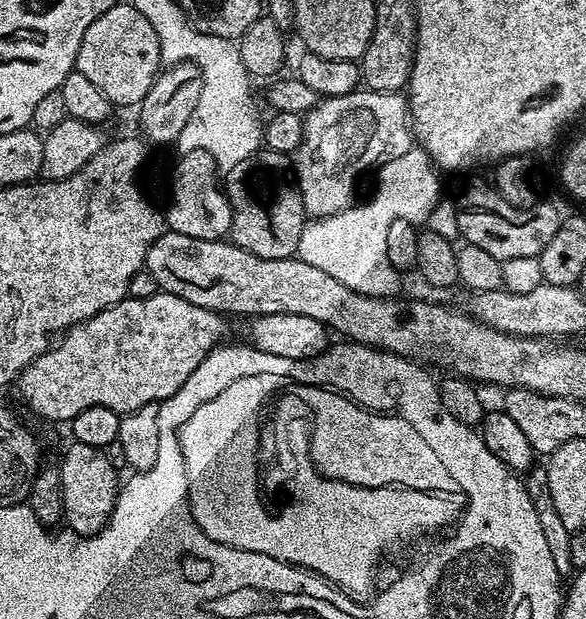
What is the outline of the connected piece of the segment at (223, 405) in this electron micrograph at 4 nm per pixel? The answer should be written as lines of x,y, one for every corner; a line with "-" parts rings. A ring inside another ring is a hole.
247,376
231,382
219,398
211,398
211,402
203,402
177,434
177,443
181,445
185,473
189,483
189,511
193,520
215,542
223,546
231,546
239,550
247,550
255,554
267,554
276,560
295,564
304,568
358,602
365,602
374,595
373,583
377,580
377,563
388,544
397,544
400,540
409,540
412,536
421,536
424,532
437,532
440,528
448,529
456,525
462,511
463,500
457,494
432,493
411,490
410,488
391,487
357,487
343,483
339,486
339,494
335,500
317,500
317,520
289,520
265,522
260,514
268,507
261,500
261,459
260,447
263,429
261,429
261,411
265,403
274,395
274,377
-
429,504
433,504
434,512
429,516

